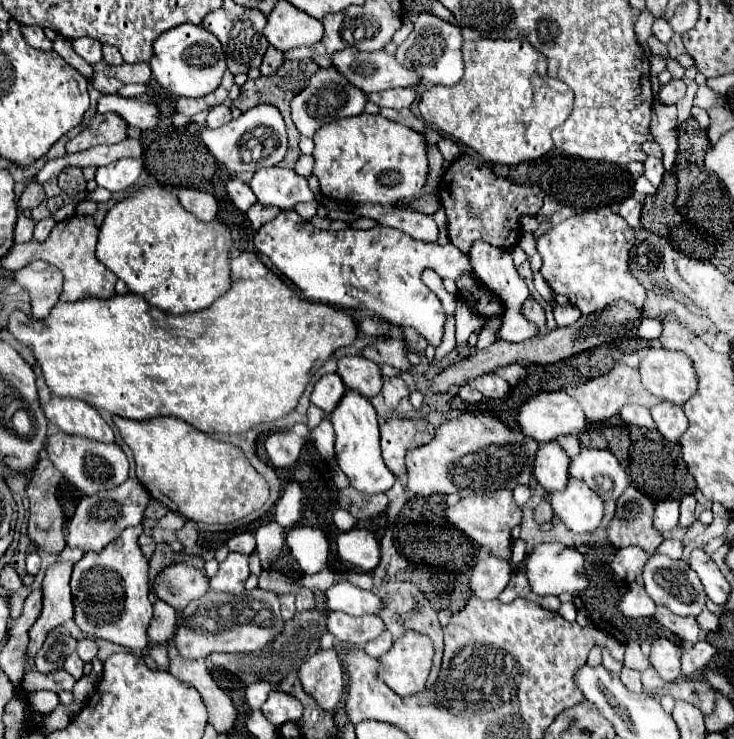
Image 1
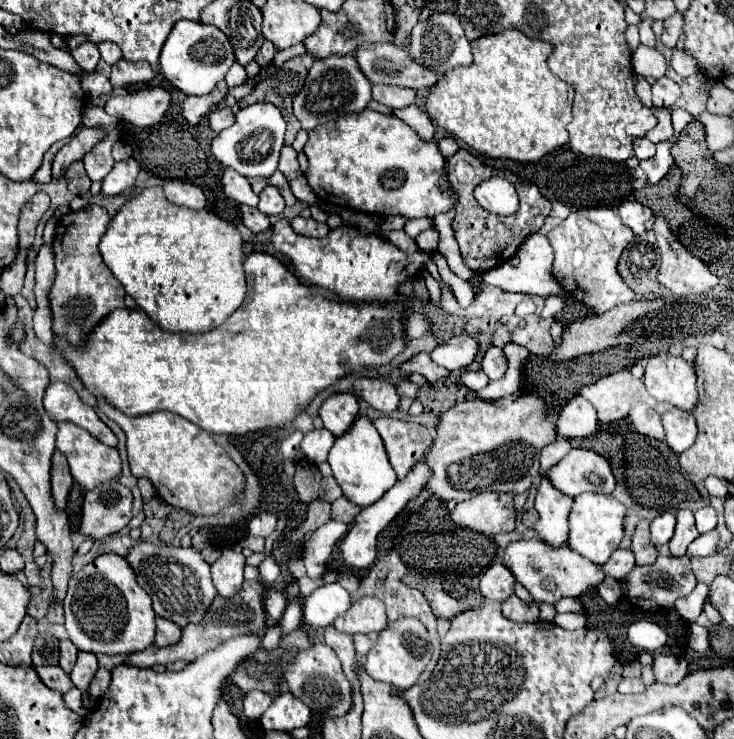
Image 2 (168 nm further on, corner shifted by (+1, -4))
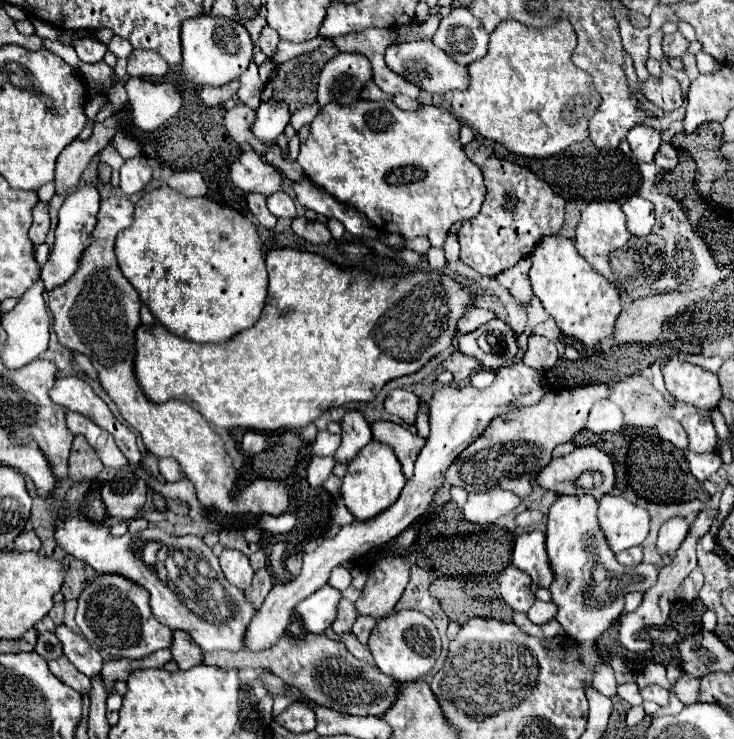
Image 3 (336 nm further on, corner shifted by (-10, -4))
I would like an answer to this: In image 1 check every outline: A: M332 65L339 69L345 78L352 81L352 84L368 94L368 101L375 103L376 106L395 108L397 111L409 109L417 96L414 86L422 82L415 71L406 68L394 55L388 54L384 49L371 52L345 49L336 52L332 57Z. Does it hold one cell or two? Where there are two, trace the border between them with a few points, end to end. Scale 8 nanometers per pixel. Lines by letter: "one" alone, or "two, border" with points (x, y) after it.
A: two, border (413, 87), (401, 86), (380, 89), (368, 94)

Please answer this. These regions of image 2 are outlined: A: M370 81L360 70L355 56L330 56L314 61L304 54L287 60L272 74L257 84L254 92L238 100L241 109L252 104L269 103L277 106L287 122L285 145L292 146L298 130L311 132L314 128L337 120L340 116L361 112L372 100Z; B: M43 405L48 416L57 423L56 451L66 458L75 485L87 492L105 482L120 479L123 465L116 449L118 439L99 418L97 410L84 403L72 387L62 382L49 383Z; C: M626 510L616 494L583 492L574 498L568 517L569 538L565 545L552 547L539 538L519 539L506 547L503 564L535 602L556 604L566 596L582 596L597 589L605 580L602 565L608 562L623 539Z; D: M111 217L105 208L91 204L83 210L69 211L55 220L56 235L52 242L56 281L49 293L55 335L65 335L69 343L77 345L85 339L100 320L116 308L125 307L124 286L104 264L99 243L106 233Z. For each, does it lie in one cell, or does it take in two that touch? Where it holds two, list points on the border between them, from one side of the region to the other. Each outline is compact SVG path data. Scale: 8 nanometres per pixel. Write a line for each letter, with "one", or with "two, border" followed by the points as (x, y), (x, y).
A: two, border (315, 61), (309, 67), (303, 85), (292, 101), (292, 113), (301, 128)
B: two, border (57, 424), (62, 421), (71, 421), (83, 427), (102, 443), (115, 447)
C: two, border (566, 543), (573, 551), (601, 566)
D: one

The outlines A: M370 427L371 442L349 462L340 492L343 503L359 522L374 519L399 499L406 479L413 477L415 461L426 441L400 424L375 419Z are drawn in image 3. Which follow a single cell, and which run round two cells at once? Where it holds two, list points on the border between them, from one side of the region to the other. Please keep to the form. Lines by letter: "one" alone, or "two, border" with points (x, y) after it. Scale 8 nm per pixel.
A: two, border (371, 439), (381, 441), (391, 450), (399, 462), (405, 479)

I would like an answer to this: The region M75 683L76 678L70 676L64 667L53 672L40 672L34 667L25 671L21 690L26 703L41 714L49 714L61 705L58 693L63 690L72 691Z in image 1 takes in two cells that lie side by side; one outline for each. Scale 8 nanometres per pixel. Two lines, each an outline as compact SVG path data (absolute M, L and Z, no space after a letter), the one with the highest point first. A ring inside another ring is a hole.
M34 667L25 671L21 690L23 694L38 691L60 693L63 690L72 691L75 683L76 678L70 676L64 667L53 672L40 672L37 667Z
M38 691L24 694L25 702L31 704L41 714L49 714L61 705L59 694L52 691Z

